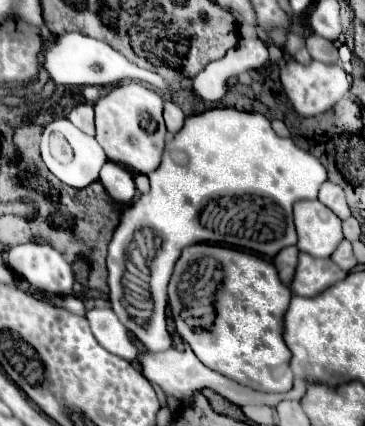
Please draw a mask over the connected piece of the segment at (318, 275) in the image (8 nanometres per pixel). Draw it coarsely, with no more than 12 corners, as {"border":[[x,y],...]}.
{"border":[[300,252],[292,294],[316,296],[346,274]]}

